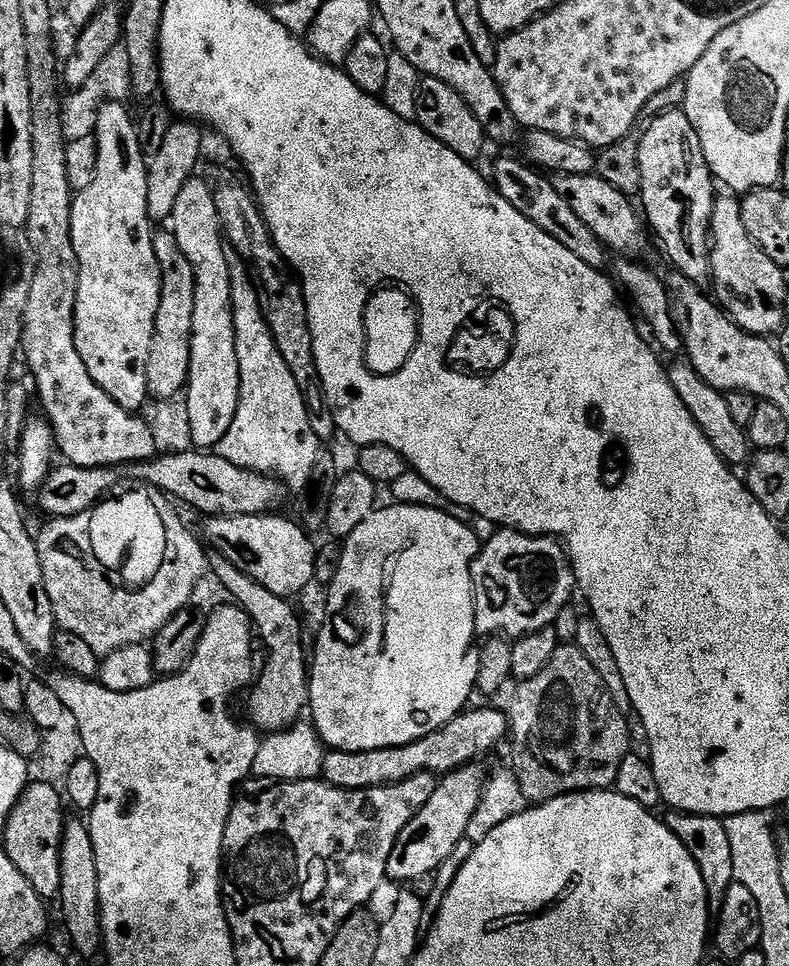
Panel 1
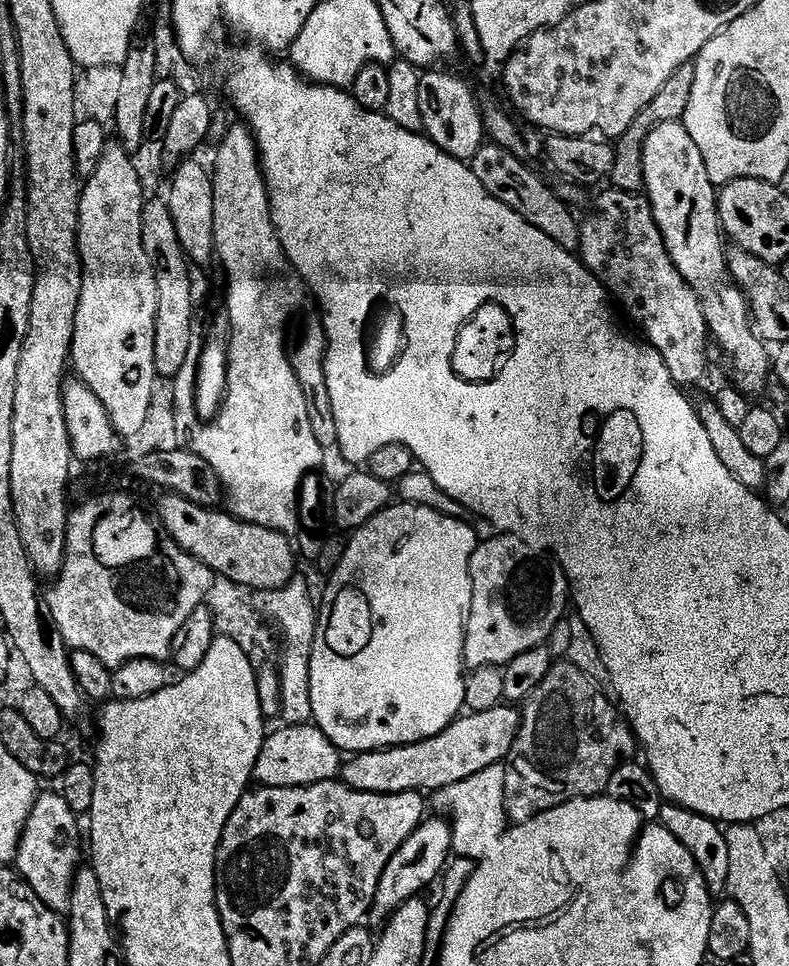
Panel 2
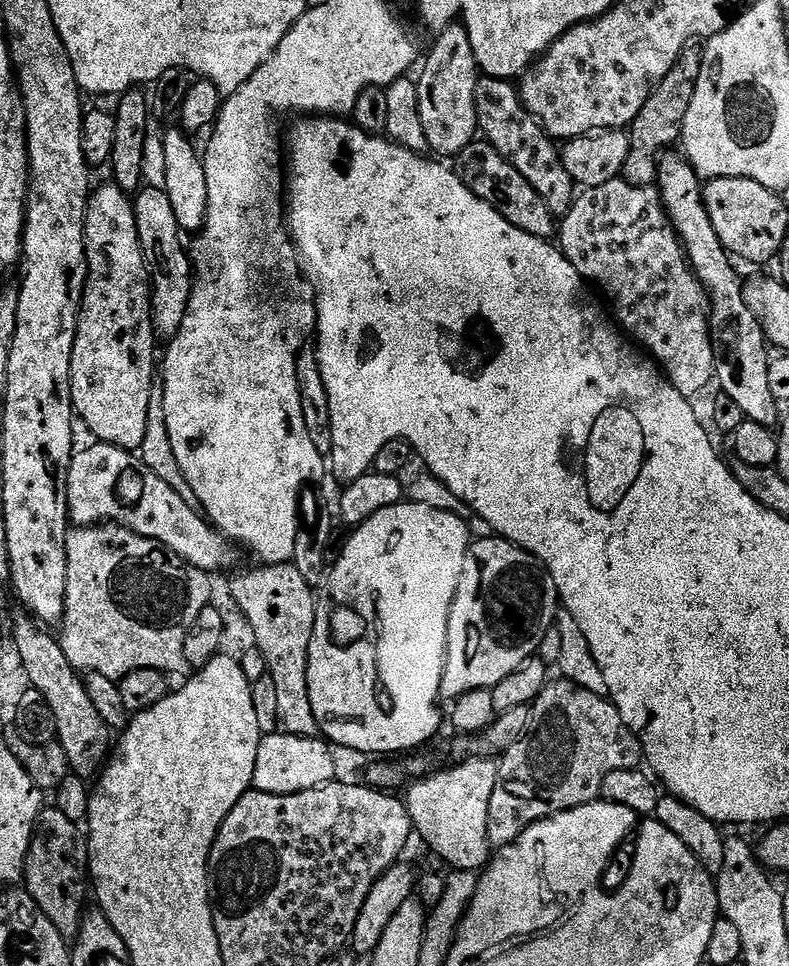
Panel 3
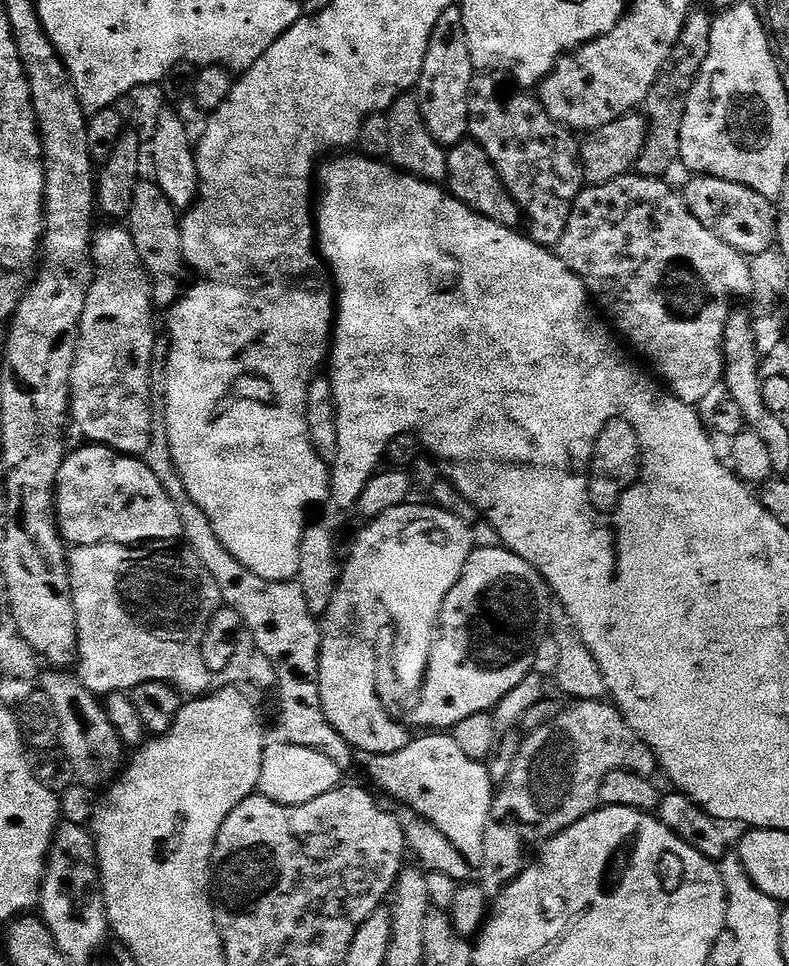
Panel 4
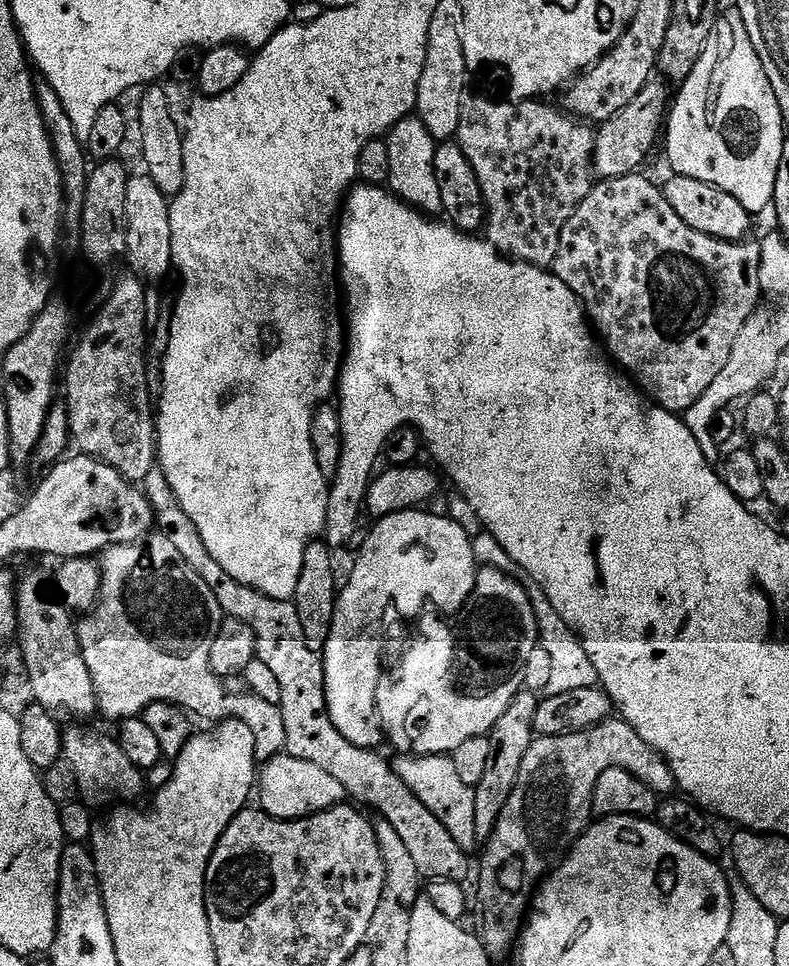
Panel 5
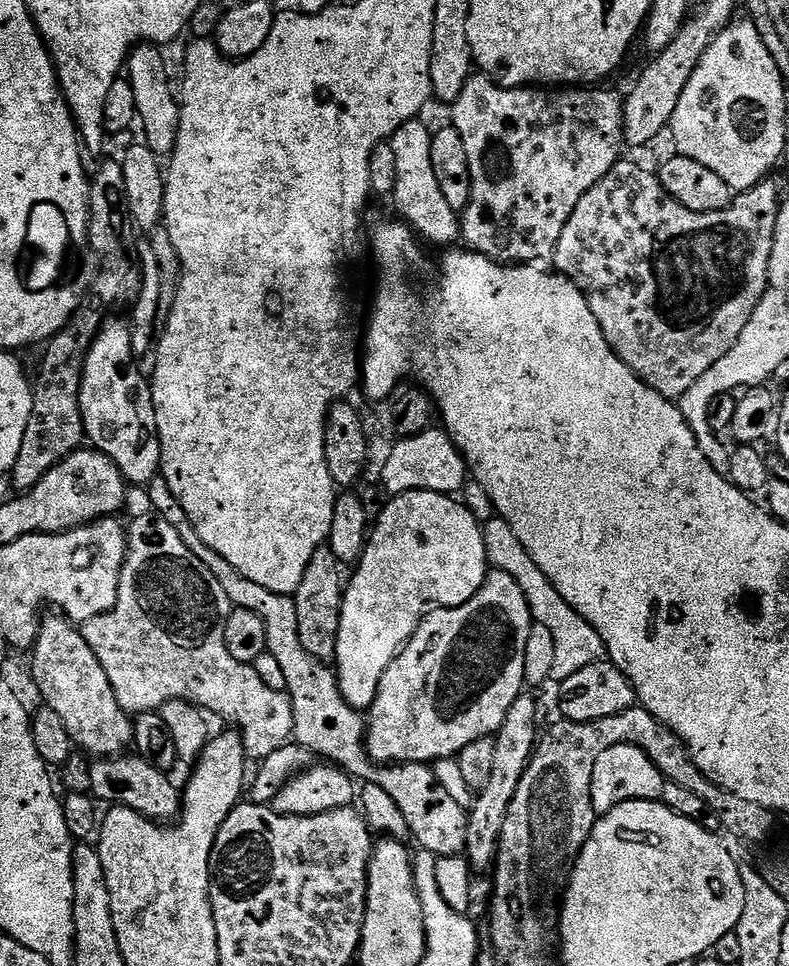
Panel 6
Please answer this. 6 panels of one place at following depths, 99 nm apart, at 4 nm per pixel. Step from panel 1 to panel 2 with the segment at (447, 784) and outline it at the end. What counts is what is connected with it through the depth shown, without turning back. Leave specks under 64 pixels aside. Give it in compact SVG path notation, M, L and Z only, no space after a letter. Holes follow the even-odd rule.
M444 818L421 820L420 825L410 834L410 838L406 838L406 842L402 842L402 846L398 846L394 858L390 858L390 862L386 862L386 870L382 870L382 878L378 882L374 912L377 912L381 918L387 918L406 901L417 899L423 893L420 892L423 888L430 887L432 883L435 885L441 879L452 855L451 823Z

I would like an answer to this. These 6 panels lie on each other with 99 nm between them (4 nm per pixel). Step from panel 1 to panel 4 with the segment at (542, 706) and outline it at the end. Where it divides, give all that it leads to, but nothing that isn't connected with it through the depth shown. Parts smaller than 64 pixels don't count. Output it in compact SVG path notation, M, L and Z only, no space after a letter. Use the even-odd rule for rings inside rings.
M572 700L569 708L562 707L552 719L523 737L510 774L499 785L492 797L492 809L484 831L482 858L478 865L479 883L485 892L499 894L504 887L526 867L524 851L531 844L543 845L562 830L574 826L582 818L596 811L600 804L600 791L606 774L633 772L639 776L655 777L658 772L652 749L638 738L638 734L624 720L620 709L604 700Z

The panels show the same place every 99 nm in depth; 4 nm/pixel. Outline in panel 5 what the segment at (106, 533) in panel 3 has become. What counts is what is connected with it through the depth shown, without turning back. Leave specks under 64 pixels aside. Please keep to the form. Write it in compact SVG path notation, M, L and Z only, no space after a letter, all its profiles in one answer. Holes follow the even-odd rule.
M175 539L160 540L157 544L146 540L141 544L116 542L103 550L104 560L99 561L98 600L101 605L109 604L109 608L97 607L89 611L85 615L89 616L84 621L81 619L78 624L80 645L86 658L86 666L90 666L99 711L108 716L116 716L115 718L140 716L144 708L154 701L167 700L170 704L180 705L198 718L200 716L212 720L208 722L218 722L234 715L250 726L255 738L257 759L262 762L271 760L286 746L285 723L279 707L254 694L236 697L224 691L225 681L212 666L210 637L219 628L222 619L215 587L197 573L196 567L184 557L184 552Z

